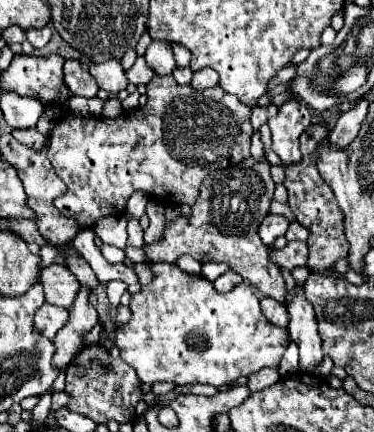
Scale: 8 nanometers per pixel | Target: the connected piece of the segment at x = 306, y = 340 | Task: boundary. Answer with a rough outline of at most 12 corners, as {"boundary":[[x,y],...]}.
{"boundary":[[308,268],[292,270],[296,296],[288,332],[300,348],[300,370],[322,362],[312,304],[304,296]]}

